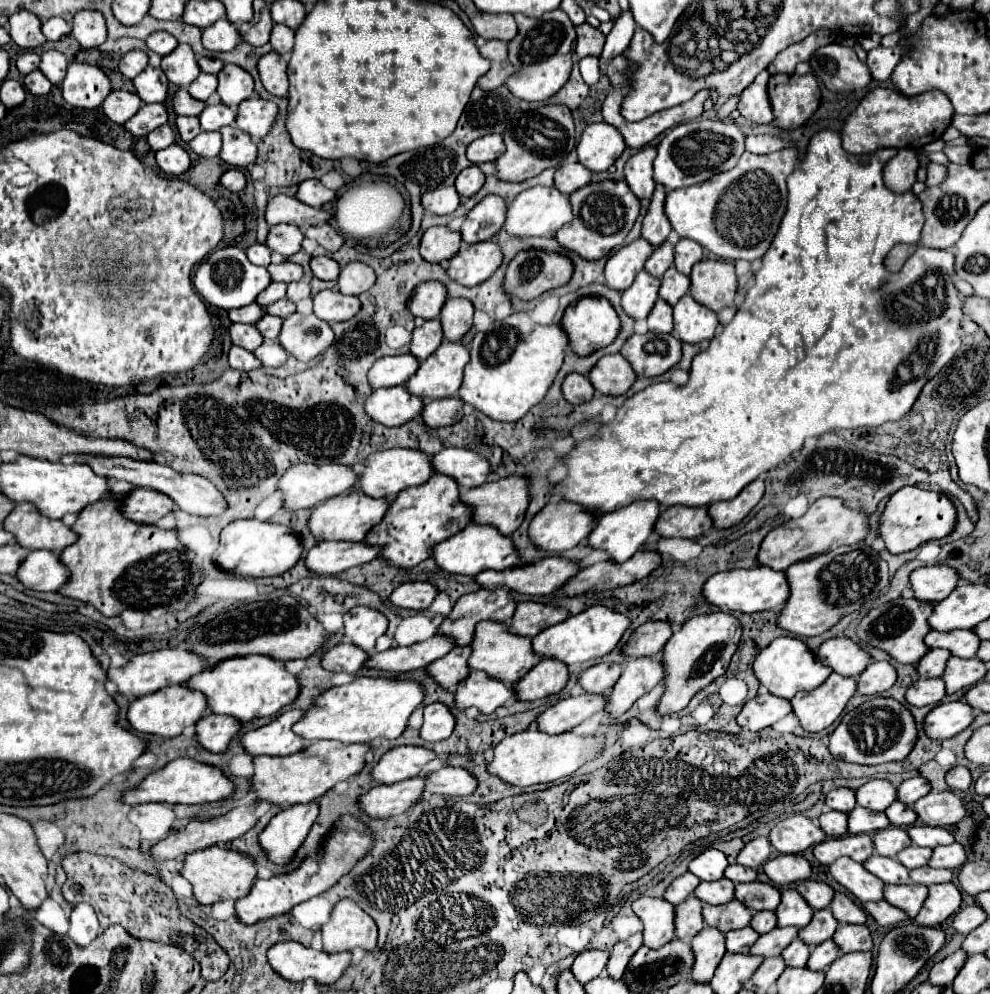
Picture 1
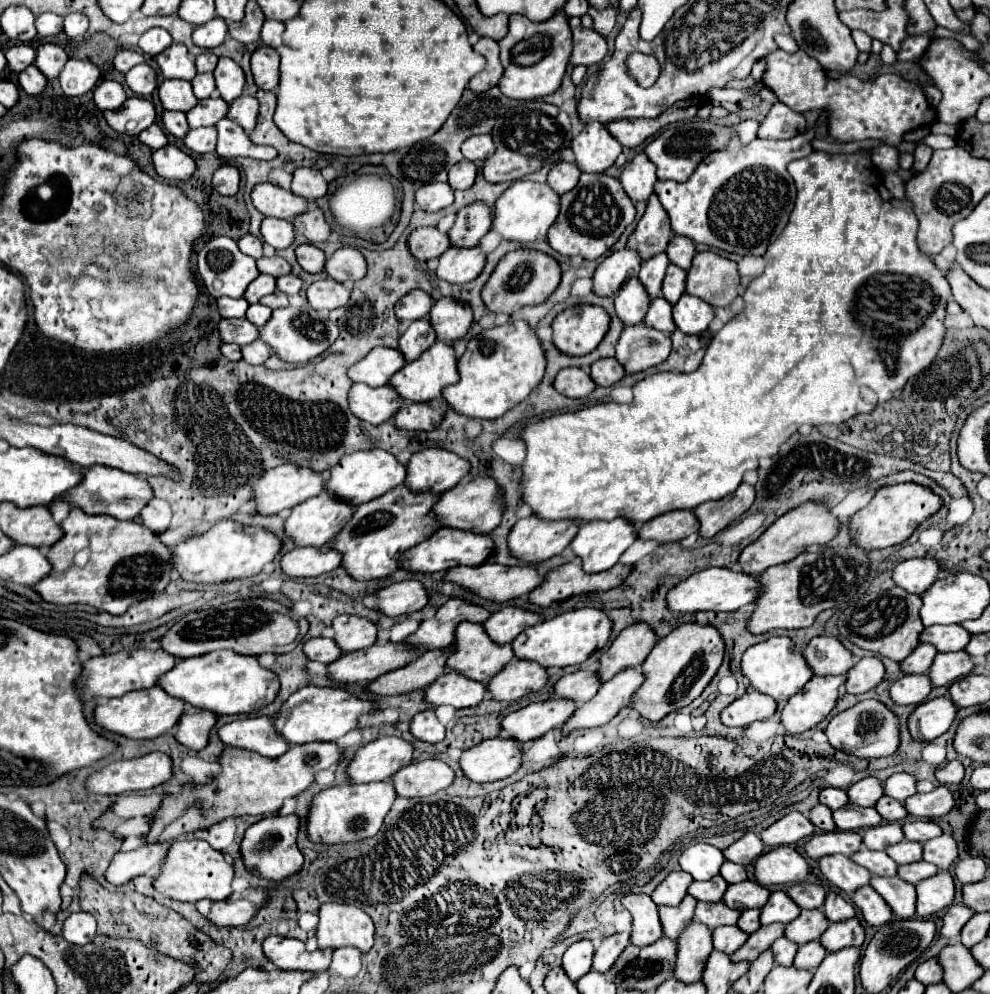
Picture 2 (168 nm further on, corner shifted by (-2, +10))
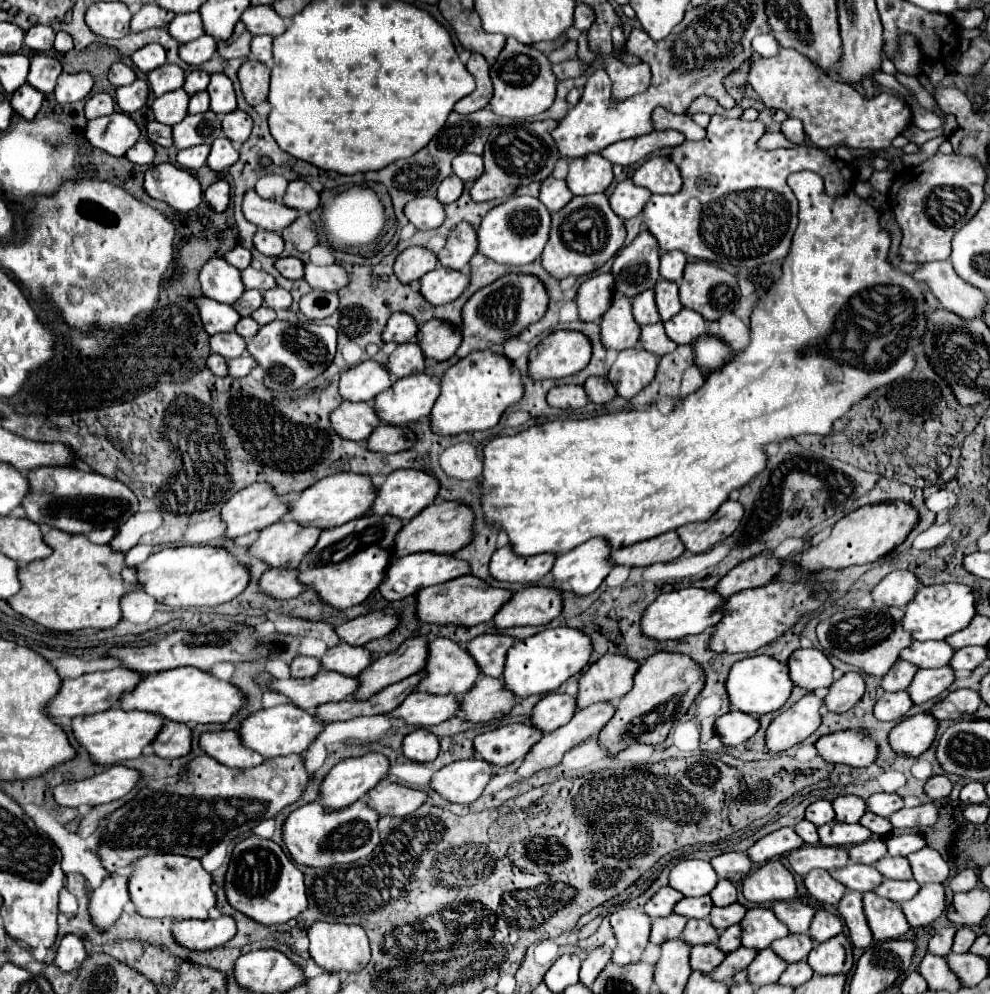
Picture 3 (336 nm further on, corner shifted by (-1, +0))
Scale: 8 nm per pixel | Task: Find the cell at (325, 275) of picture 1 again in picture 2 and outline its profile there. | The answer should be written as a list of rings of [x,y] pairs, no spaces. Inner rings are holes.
[[[300,245],[296,249],[296,257],[298,257],[298,263],[302,265],[304,271],[308,271],[308,273],[320,273],[320,271],[324,271],[326,255],[324,255],[322,249],[318,249],[314,245]]]

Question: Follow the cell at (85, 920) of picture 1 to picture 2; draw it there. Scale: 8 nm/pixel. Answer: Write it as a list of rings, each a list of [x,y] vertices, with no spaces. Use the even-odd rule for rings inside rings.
[[[78,911],[72,913],[62,927],[62,937],[66,937],[66,941],[76,943],[76,945],[86,945],[94,939],[96,935],[96,917],[94,913],[86,913],[86,911]]]

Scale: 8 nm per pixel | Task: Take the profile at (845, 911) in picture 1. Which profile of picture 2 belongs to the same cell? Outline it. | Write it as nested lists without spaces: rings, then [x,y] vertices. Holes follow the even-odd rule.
[[[828,893],[824,903],[824,913],[830,923],[836,923],[836,921],[846,921],[856,917],[856,907],[850,901],[846,901],[842,895]]]

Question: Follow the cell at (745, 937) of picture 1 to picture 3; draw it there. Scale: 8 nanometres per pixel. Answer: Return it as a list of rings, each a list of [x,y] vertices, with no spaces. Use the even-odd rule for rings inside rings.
[[[701,945],[701,947],[691,949],[689,965],[691,965],[693,971],[709,975],[711,969],[715,969],[723,959],[725,959],[725,953],[717,951],[715,945]]]

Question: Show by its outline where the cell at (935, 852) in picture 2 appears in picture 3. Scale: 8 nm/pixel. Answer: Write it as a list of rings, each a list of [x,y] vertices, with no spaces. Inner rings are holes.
[[[923,847],[923,849],[907,855],[907,861],[911,865],[913,879],[919,885],[925,885],[925,883],[943,883],[949,877],[949,865],[931,847]]]

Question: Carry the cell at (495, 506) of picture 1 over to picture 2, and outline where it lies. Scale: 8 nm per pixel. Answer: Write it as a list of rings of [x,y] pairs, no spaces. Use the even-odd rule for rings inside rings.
[[[474,477],[472,481],[462,481],[456,487],[442,493],[440,501],[434,505],[434,513],[440,519],[442,527],[454,527],[474,533],[492,533],[504,517],[506,503],[500,493],[498,483],[492,477]]]

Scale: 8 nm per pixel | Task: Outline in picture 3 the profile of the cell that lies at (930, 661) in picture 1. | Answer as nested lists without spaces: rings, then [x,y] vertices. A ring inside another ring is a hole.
[[[897,661],[897,663],[889,669],[889,673],[881,679],[879,685],[881,685],[885,691],[903,691],[903,689],[909,687],[909,683],[911,683],[911,679],[913,679],[915,673],[917,673],[917,667],[905,663],[905,661]]]

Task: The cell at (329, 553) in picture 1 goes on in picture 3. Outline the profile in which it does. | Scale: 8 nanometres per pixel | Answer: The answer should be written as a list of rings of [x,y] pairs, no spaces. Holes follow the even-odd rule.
[[[267,569],[259,579],[259,593],[273,599],[293,599],[301,591],[305,591],[305,587],[301,587],[297,579],[293,581],[293,571]]]

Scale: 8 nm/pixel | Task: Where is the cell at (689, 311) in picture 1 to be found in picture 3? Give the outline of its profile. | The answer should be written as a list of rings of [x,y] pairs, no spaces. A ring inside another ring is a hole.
[[[681,309],[675,317],[663,323],[665,333],[677,345],[691,345],[707,333],[705,319],[693,309]]]

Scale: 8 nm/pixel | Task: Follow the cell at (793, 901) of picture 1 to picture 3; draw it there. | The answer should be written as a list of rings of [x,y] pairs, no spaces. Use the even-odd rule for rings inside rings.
[[[769,907],[749,909],[741,919],[739,927],[741,927],[741,945],[755,951],[763,951],[775,939],[789,935],[789,929],[773,915],[773,911],[769,911]]]

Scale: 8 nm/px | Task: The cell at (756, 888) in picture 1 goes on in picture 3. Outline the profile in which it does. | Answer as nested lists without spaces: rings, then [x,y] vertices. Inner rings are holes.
[[[733,903],[731,907],[713,907],[709,921],[717,931],[725,931],[725,927],[731,927],[735,923],[739,923],[745,915],[745,907],[739,903]]]

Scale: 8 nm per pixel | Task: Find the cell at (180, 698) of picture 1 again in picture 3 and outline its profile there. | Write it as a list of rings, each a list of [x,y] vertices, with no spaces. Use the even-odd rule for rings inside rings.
[[[107,709],[103,713],[79,715],[71,719],[71,729],[77,743],[89,753],[89,759],[97,765],[117,765],[125,759],[135,759],[141,751],[153,741],[163,719],[157,715],[149,715],[143,711],[123,711],[123,709]]]

